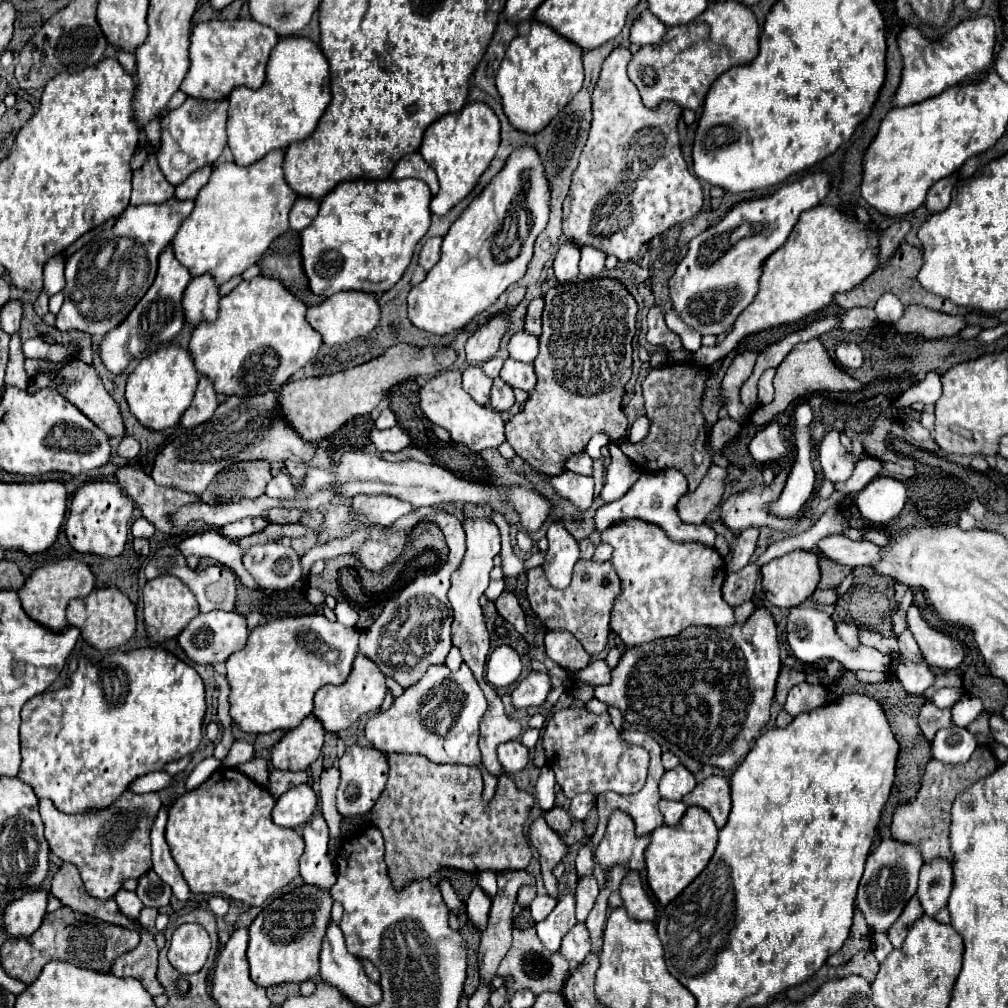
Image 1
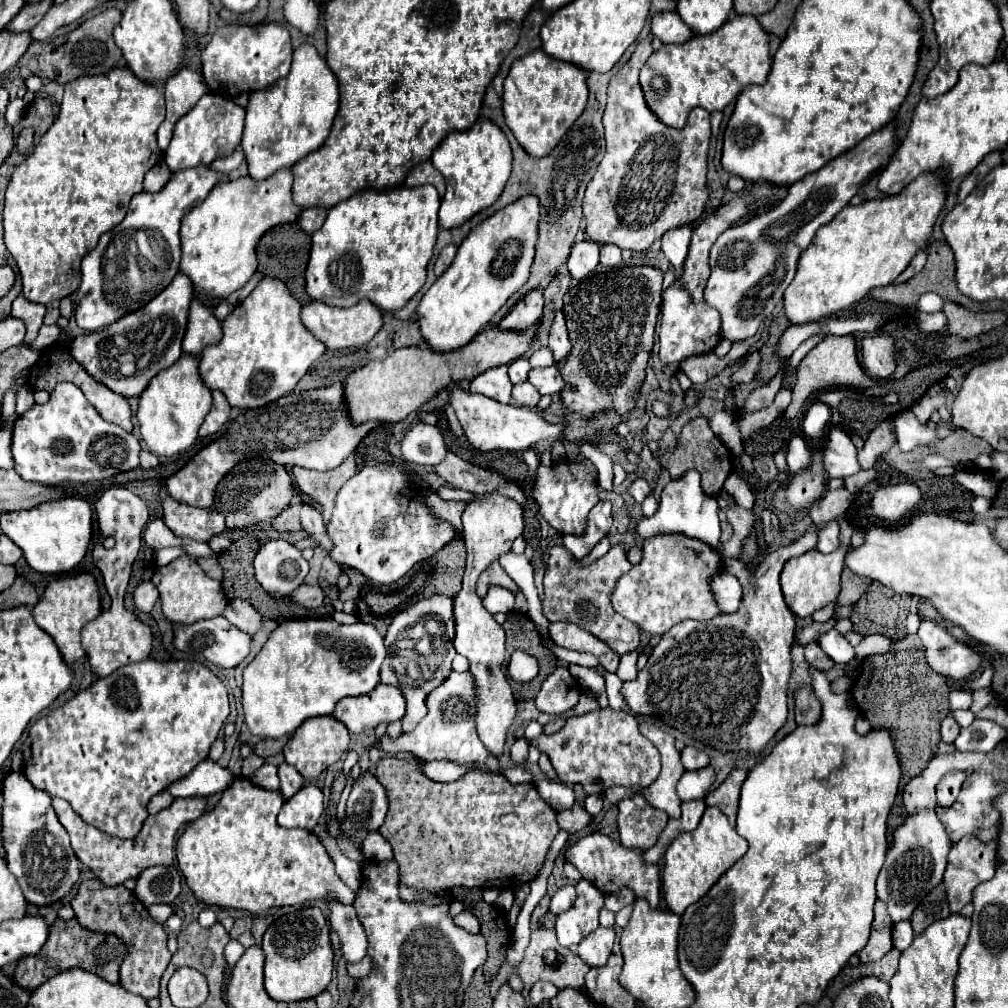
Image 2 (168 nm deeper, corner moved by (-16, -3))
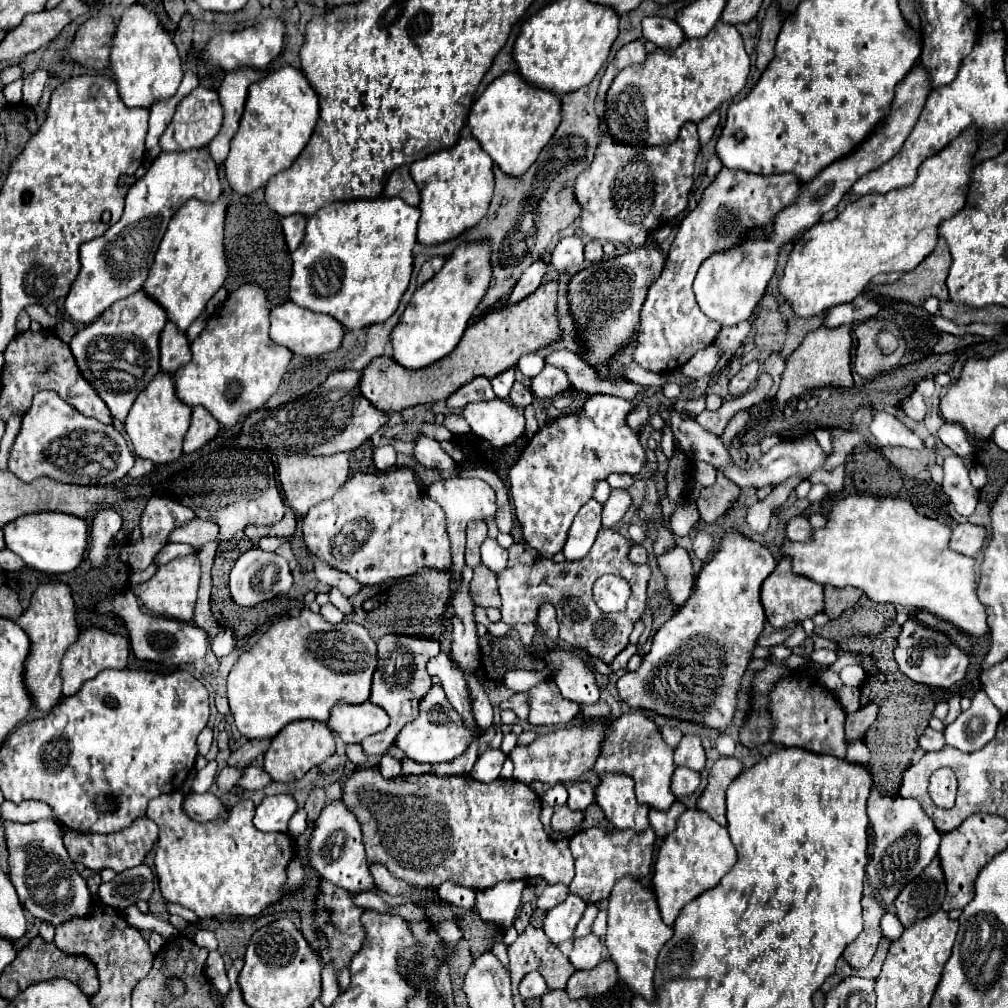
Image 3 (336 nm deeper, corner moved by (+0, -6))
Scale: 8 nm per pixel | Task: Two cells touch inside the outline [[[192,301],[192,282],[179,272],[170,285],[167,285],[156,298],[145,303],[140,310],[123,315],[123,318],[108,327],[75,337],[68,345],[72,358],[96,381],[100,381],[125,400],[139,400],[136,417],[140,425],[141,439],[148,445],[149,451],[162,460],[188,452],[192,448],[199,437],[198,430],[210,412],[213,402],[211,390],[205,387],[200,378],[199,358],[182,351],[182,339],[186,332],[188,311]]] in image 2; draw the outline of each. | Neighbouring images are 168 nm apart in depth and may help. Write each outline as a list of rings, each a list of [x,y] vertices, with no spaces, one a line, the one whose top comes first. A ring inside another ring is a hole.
[[[177,273],[170,285],[140,310],[98,331],[75,337],[68,350],[81,368],[125,400],[140,398],[153,377],[174,365],[183,355],[182,339],[186,332],[188,311],[193,301],[192,282]]]
[[[183,355],[153,377],[140,395],[138,413],[139,431],[149,451],[164,460],[174,455],[188,452],[196,443],[198,430],[212,406],[211,390],[205,387],[198,370],[199,358],[194,355]]]

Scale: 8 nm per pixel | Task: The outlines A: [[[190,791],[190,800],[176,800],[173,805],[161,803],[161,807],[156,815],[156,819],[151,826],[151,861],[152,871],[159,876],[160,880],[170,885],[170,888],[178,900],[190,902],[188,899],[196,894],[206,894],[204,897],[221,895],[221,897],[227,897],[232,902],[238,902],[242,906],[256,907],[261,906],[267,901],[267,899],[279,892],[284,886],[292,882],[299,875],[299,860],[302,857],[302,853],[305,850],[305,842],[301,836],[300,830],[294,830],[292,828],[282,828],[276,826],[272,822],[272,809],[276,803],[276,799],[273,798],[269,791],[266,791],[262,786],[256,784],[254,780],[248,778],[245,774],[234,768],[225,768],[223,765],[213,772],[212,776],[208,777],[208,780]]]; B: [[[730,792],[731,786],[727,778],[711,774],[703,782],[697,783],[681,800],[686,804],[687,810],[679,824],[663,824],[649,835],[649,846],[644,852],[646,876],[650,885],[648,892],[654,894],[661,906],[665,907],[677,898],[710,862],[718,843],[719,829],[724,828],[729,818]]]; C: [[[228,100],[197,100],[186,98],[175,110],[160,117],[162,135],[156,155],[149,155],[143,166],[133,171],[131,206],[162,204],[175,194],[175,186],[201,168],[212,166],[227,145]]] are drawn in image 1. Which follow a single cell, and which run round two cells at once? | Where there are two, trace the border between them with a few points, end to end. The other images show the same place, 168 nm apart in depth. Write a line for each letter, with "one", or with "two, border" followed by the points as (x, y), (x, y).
A: two, border (171, 805), (165, 824), (164, 838), (169, 853), (192, 895)
B: two, border (687, 807), (689, 805), (703, 807), (719, 828)
C: two, border (155, 155), (155, 160), (163, 175), (174, 186)

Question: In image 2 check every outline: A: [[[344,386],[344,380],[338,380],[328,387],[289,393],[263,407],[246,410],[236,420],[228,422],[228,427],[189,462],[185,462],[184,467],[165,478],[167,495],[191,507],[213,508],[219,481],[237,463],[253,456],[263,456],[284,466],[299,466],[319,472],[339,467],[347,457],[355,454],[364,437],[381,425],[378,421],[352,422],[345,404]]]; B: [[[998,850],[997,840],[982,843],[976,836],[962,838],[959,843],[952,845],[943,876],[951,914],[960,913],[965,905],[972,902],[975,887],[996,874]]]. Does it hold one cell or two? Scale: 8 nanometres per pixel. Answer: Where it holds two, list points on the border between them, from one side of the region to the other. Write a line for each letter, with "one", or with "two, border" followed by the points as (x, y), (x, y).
A: one
B: one

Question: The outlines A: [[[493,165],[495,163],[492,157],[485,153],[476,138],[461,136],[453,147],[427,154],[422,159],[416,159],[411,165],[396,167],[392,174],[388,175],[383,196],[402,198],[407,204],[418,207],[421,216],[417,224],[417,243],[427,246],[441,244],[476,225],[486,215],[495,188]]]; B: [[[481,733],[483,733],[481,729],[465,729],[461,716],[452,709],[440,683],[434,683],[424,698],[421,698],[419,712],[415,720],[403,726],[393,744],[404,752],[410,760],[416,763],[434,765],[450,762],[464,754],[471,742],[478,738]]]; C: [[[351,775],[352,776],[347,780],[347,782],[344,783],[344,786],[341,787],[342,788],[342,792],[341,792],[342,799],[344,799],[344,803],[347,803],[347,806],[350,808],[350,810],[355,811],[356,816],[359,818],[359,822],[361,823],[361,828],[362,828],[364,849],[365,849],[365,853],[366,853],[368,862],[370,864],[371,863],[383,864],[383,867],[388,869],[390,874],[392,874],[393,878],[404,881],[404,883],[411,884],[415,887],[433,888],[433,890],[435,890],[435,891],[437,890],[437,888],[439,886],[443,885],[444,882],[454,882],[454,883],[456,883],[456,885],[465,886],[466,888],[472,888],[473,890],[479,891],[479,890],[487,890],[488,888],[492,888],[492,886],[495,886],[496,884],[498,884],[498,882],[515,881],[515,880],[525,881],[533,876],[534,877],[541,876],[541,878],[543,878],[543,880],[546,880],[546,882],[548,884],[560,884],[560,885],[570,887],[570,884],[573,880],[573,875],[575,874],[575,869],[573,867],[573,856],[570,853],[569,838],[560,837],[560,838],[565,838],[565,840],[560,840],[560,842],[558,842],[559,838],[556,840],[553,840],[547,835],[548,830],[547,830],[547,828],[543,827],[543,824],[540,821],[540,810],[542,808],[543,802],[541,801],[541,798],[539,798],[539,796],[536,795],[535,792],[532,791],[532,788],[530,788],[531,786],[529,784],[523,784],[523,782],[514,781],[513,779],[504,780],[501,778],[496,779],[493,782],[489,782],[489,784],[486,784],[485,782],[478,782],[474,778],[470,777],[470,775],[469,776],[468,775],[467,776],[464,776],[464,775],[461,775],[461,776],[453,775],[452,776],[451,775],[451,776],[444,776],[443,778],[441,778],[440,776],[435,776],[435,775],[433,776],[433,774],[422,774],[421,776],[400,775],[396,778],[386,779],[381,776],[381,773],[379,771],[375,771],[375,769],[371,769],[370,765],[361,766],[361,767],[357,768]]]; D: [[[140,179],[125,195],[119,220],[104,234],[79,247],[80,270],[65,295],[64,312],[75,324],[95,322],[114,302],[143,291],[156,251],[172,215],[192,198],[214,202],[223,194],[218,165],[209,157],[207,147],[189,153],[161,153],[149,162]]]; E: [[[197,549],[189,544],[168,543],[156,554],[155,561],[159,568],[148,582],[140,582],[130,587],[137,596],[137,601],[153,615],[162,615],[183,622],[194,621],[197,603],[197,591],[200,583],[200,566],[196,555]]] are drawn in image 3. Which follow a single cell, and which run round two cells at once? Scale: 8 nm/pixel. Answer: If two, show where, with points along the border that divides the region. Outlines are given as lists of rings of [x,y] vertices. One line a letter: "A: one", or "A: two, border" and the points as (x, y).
A: two, border (409, 165), (410, 175), (420, 190), (420, 201), (416, 206)
B: one
C: one
D: one
E: two, border (195, 554), (177, 556), (159, 565)

